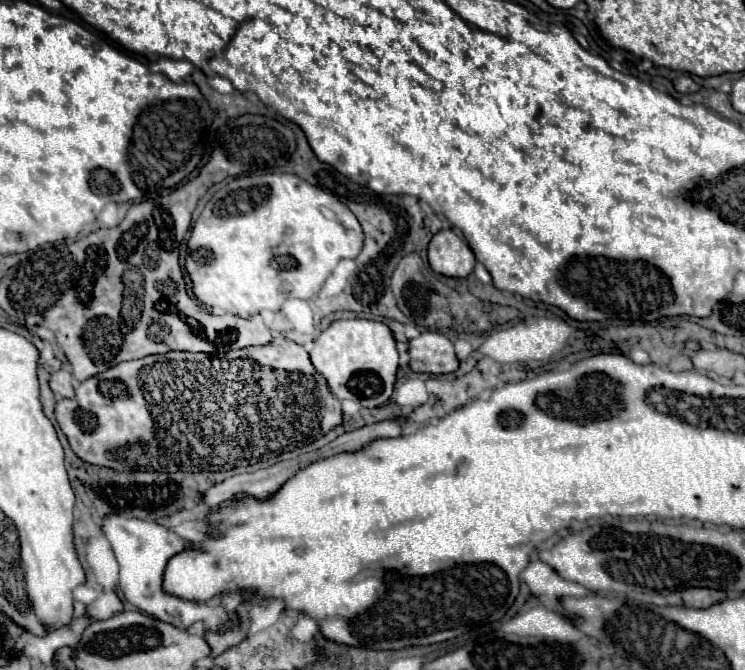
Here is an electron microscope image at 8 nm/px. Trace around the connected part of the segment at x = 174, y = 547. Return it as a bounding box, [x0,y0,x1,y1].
[104,514,238,632]

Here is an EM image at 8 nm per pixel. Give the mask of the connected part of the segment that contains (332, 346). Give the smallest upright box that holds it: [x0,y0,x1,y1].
[310,320,398,408]

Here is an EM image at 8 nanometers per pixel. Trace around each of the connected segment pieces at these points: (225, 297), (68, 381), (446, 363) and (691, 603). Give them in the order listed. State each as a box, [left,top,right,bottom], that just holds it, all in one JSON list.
[[186,174,364,318],[50,370,74,398],[408,332,458,374],[682,588,726,608]]

